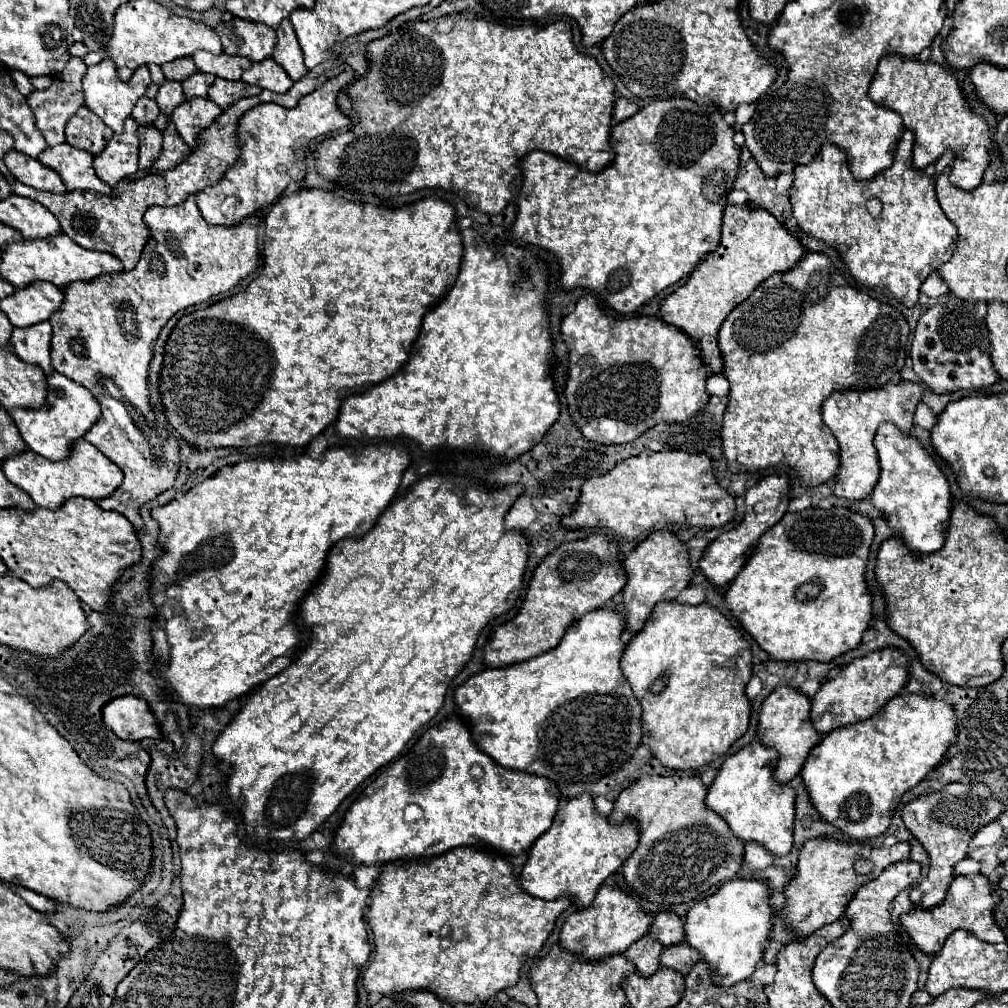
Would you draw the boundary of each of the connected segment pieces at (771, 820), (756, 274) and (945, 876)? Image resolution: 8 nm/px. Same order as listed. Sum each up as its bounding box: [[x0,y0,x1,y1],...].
[[707,741,797,855],[659,205,805,373],[903,781,1005,909]]

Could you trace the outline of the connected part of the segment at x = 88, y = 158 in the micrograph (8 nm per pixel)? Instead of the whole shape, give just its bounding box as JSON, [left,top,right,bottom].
[39,143,113,195]

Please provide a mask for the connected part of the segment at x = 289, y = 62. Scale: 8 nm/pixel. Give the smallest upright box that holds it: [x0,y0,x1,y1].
[273,19,307,81]

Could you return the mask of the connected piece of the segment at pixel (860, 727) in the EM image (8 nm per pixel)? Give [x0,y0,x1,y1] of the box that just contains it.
[801,693,957,839]

